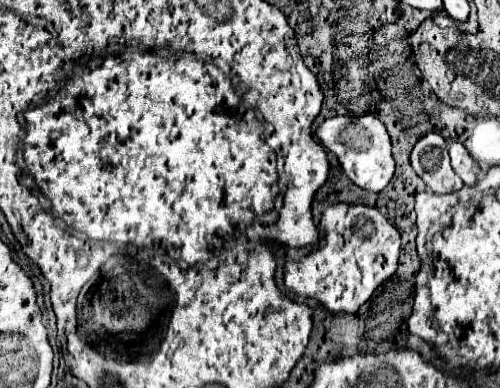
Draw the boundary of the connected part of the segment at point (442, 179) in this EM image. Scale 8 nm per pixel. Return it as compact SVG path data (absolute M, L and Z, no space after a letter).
M429 132L415 142L411 152L411 166L435 194L447 194L463 186L449 164L447 142L437 132Z

